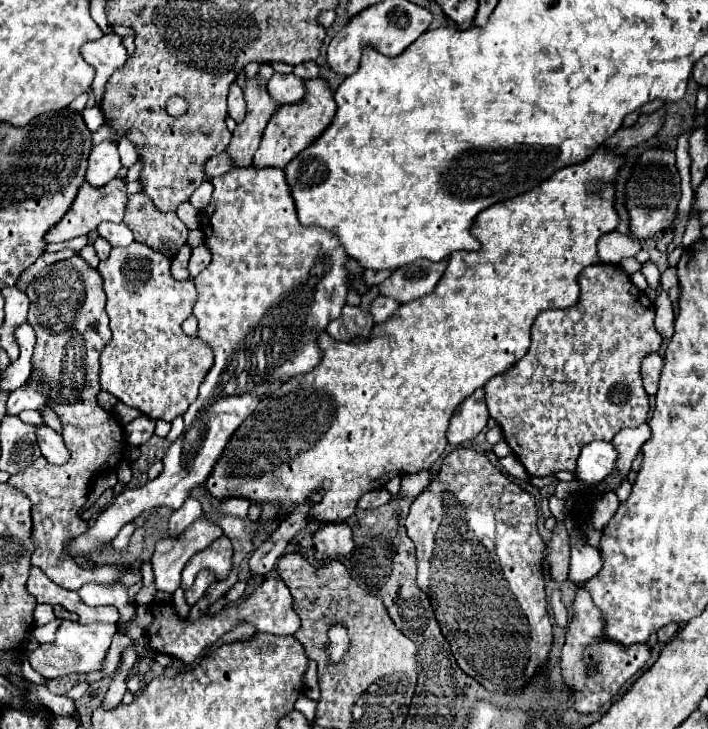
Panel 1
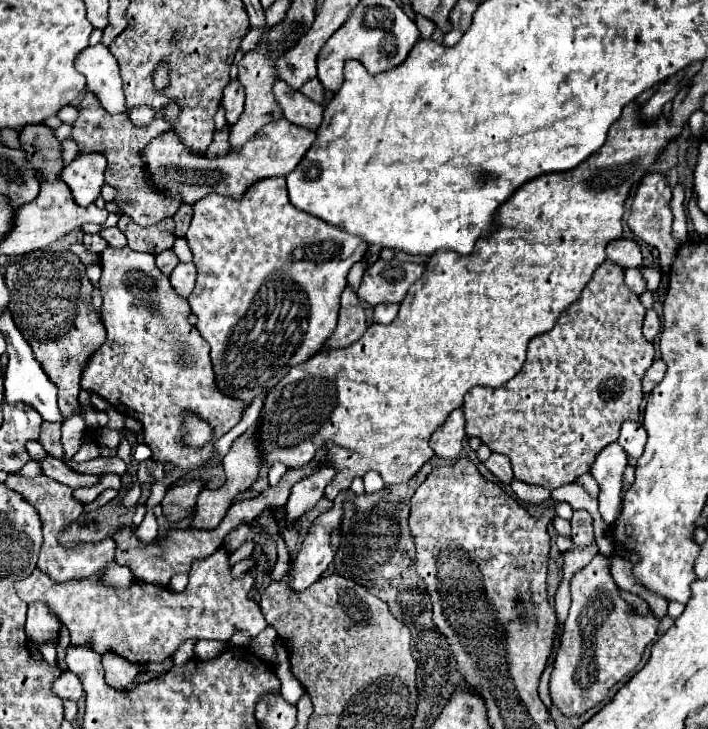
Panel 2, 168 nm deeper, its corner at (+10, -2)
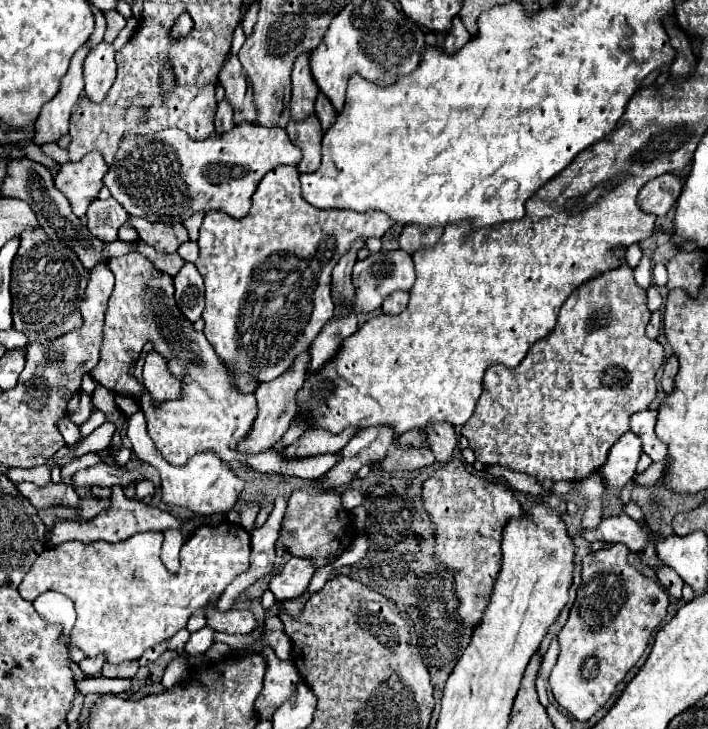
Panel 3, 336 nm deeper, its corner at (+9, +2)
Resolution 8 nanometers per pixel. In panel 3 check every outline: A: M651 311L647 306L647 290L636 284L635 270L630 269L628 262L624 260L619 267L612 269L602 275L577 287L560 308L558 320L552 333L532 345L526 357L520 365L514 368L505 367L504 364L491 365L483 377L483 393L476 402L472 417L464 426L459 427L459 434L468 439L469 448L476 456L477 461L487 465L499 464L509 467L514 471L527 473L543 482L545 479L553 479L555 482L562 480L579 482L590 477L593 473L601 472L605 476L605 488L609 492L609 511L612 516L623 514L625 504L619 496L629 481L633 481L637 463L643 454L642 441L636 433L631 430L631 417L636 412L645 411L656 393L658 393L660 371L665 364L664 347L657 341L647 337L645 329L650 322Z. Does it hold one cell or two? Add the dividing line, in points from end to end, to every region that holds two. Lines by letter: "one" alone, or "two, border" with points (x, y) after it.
A: two, border (630, 430), (609, 449), (599, 471)

